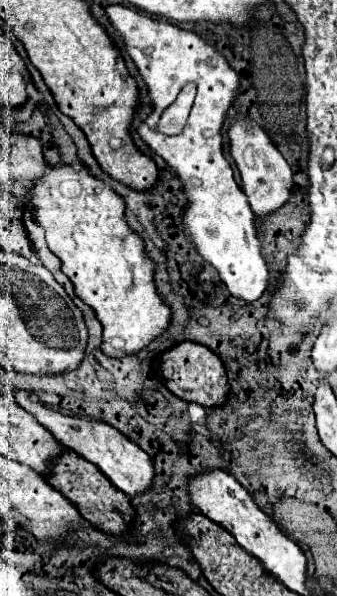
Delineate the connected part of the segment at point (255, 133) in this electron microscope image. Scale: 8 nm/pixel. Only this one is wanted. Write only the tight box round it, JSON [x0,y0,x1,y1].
[228,119,294,221]

